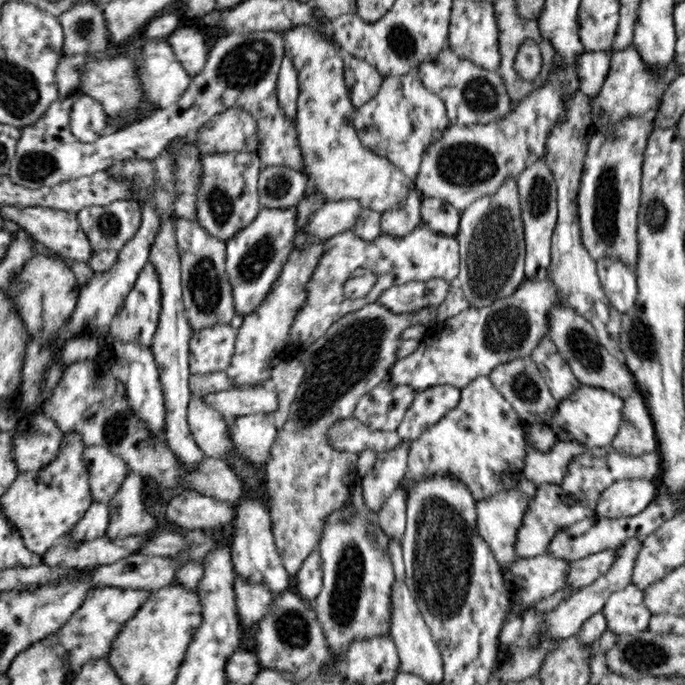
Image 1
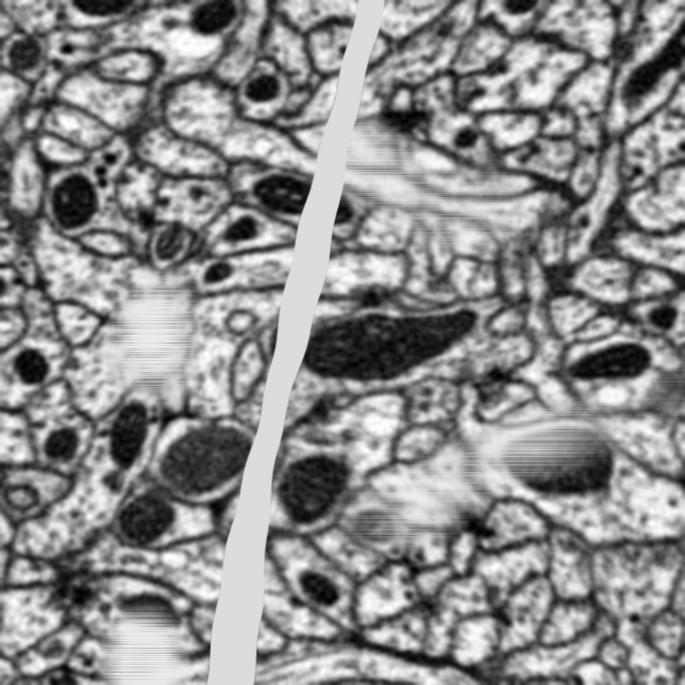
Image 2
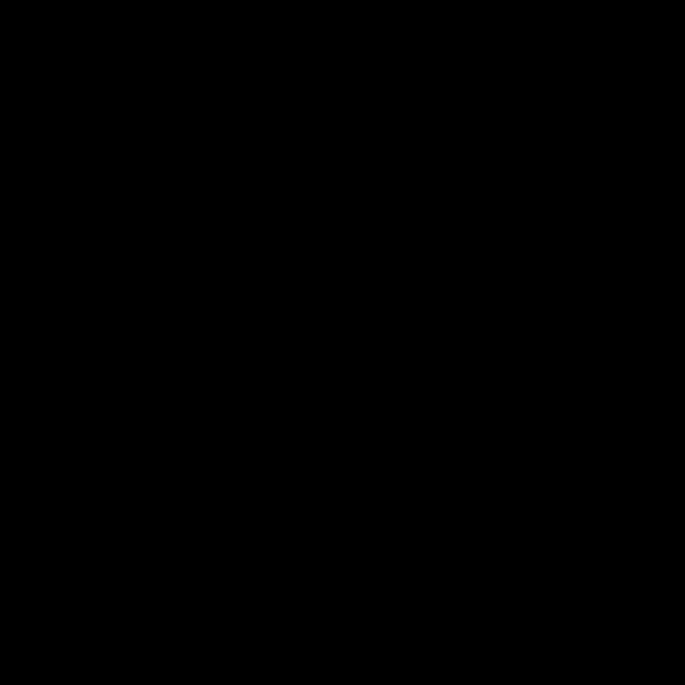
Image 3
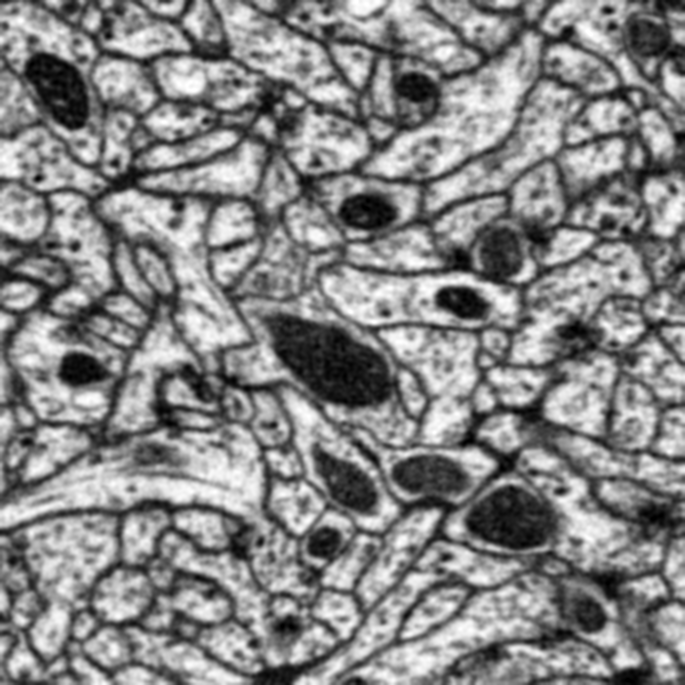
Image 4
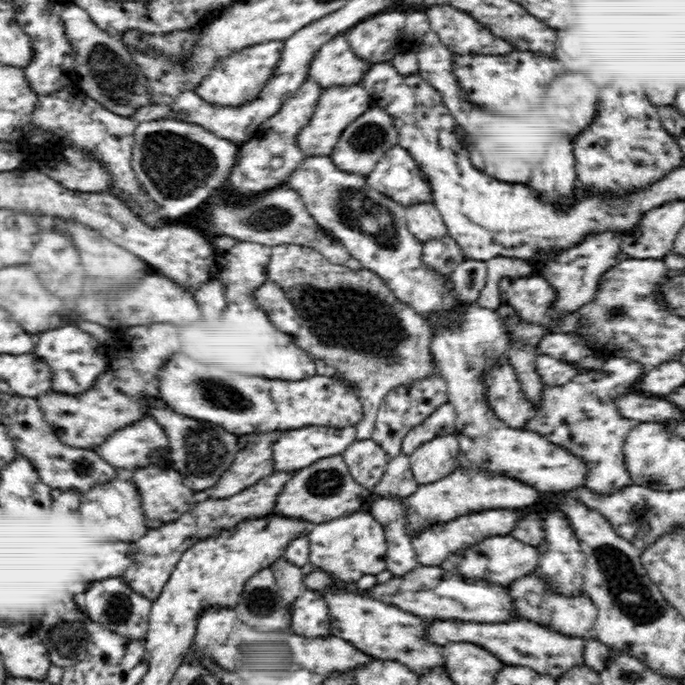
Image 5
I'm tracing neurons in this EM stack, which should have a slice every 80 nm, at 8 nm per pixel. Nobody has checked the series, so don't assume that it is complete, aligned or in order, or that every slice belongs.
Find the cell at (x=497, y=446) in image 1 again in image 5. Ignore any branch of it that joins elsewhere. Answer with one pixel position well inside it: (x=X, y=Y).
(x=396, y=175)

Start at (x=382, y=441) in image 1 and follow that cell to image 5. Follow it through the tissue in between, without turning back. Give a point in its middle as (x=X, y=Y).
(x=486, y=217)

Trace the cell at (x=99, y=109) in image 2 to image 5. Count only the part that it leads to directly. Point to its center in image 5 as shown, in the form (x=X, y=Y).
(x=158, y=549)

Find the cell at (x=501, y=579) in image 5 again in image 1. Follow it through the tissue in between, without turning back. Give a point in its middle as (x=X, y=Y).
(x=108, y=474)

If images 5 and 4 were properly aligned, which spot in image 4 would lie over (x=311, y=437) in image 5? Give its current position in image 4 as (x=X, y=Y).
(x=382, y=264)

